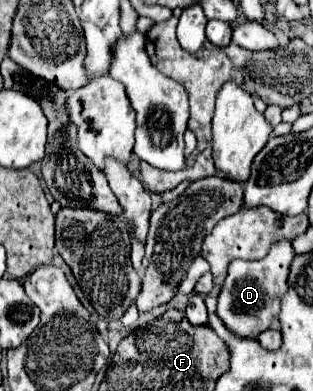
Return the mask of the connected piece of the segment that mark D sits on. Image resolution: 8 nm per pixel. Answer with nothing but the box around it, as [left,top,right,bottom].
[216,241,294,339]

